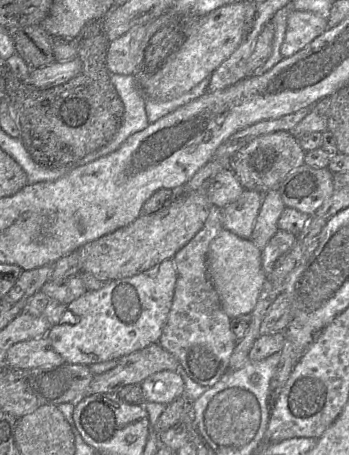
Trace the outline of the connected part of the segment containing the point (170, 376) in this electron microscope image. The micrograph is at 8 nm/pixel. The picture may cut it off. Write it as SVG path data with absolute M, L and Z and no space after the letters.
M165 370L151 375L141 383L145 402L169 405L184 396L184 381L176 372Z

